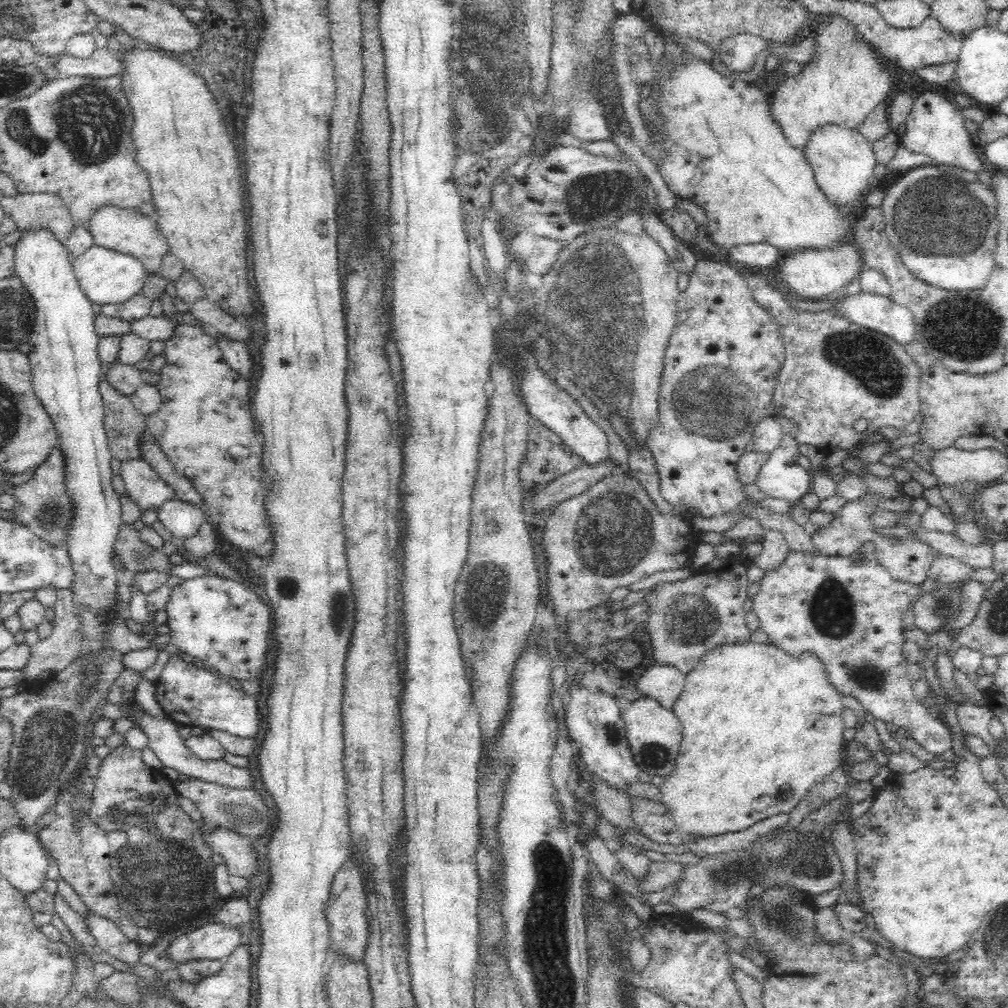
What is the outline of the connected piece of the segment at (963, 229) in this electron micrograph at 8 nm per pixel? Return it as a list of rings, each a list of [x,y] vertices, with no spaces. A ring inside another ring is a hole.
[[[922,165],[902,174],[887,188],[880,210],[886,224],[886,235],[908,267],[908,270],[926,284],[942,290],[980,290],[986,286],[986,278],[994,270],[994,250],[997,244],[998,222],[996,208],[998,199],[987,185],[969,183],[954,171],[937,165]]]

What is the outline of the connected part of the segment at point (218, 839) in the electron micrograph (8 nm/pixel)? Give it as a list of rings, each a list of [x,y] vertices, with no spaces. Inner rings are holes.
[[[200,826],[200,831],[211,851],[222,856],[230,874],[246,879],[260,874],[260,864],[256,853],[252,851],[250,838],[242,836],[238,831],[222,827],[203,831]]]

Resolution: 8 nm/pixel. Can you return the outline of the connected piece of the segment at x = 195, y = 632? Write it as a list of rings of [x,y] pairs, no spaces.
[[[217,575],[198,576],[176,585],[166,602],[171,643],[190,654],[203,668],[221,677],[256,679],[268,672],[266,654],[273,645],[271,606],[240,582]]]

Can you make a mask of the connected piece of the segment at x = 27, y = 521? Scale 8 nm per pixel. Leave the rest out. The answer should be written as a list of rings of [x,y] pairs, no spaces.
[[[57,447],[48,459],[35,471],[34,478],[13,488],[10,492],[16,497],[18,506],[12,508],[10,512],[15,514],[15,518],[11,518],[16,524],[28,527],[34,534],[37,534],[42,540],[45,540],[50,546],[64,546],[66,536],[70,532],[70,520],[74,516],[74,506],[65,486],[65,457],[62,450]]]

